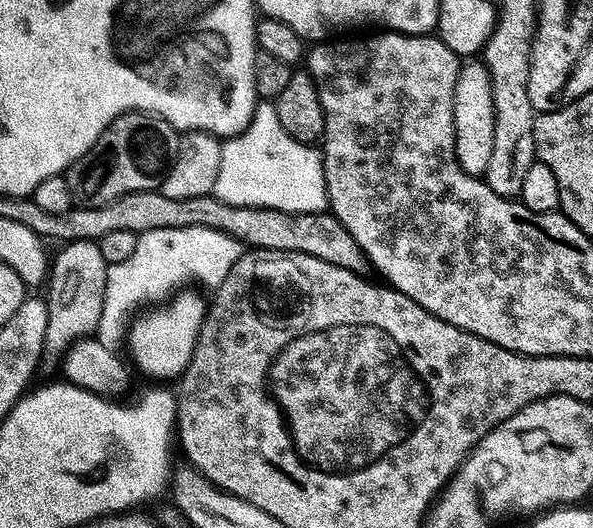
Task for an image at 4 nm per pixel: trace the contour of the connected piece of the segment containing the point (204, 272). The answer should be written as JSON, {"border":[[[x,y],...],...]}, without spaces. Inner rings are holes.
{"border":[[[201,225],[149,231],[143,239],[136,240],[133,255],[129,255],[125,263],[112,265],[107,271],[105,307],[97,322],[97,338],[101,347],[116,354],[122,345],[124,348],[136,314],[148,307],[162,306],[180,291],[194,286],[191,285],[194,281],[199,285],[208,285],[208,290],[218,289],[225,279],[229,279],[229,271],[237,267],[245,252],[242,241],[217,229],[204,229]],[[143,241],[157,243],[155,260],[152,249],[145,247]]]}

